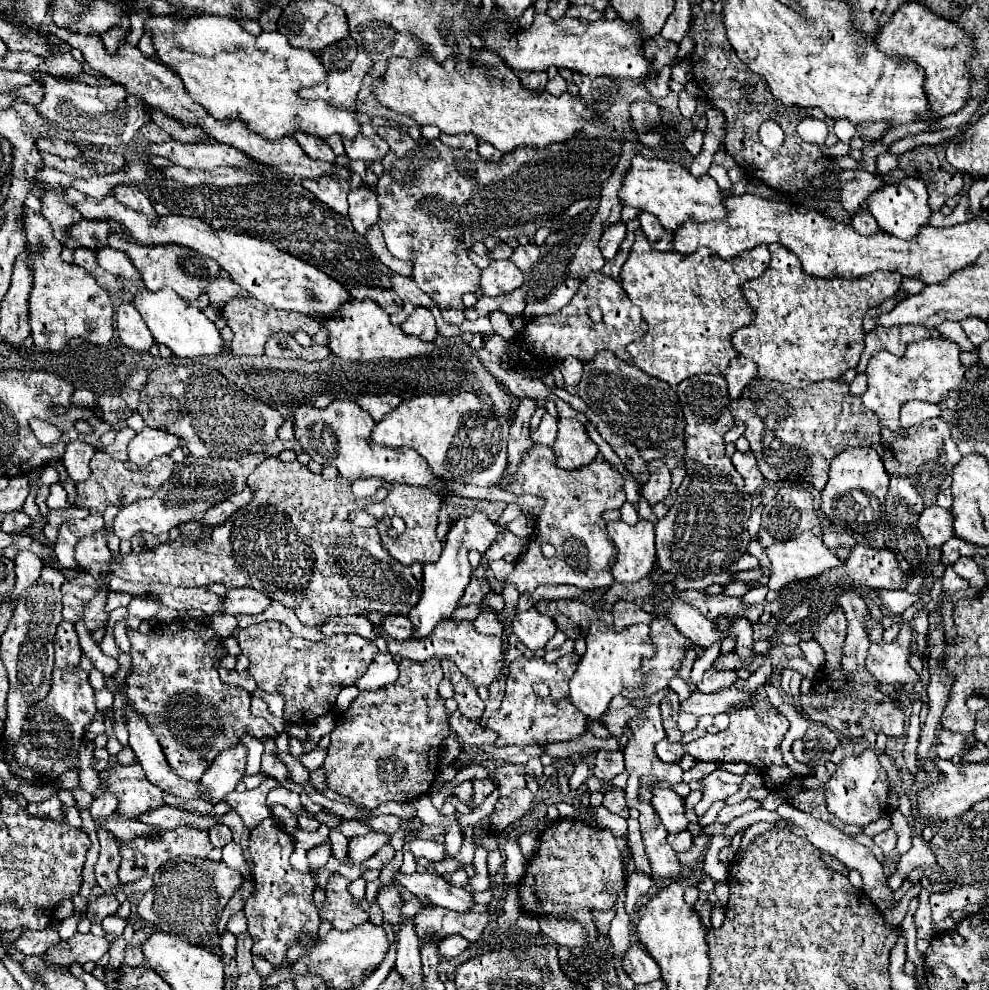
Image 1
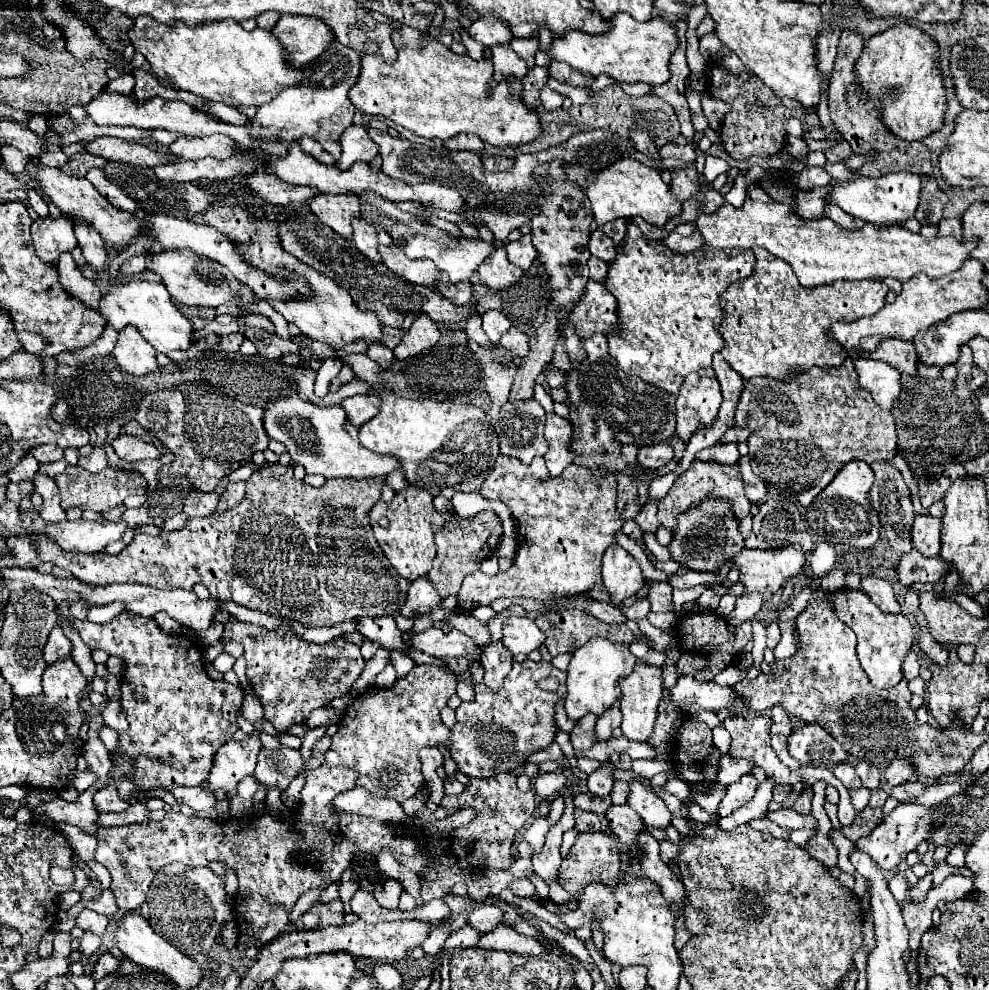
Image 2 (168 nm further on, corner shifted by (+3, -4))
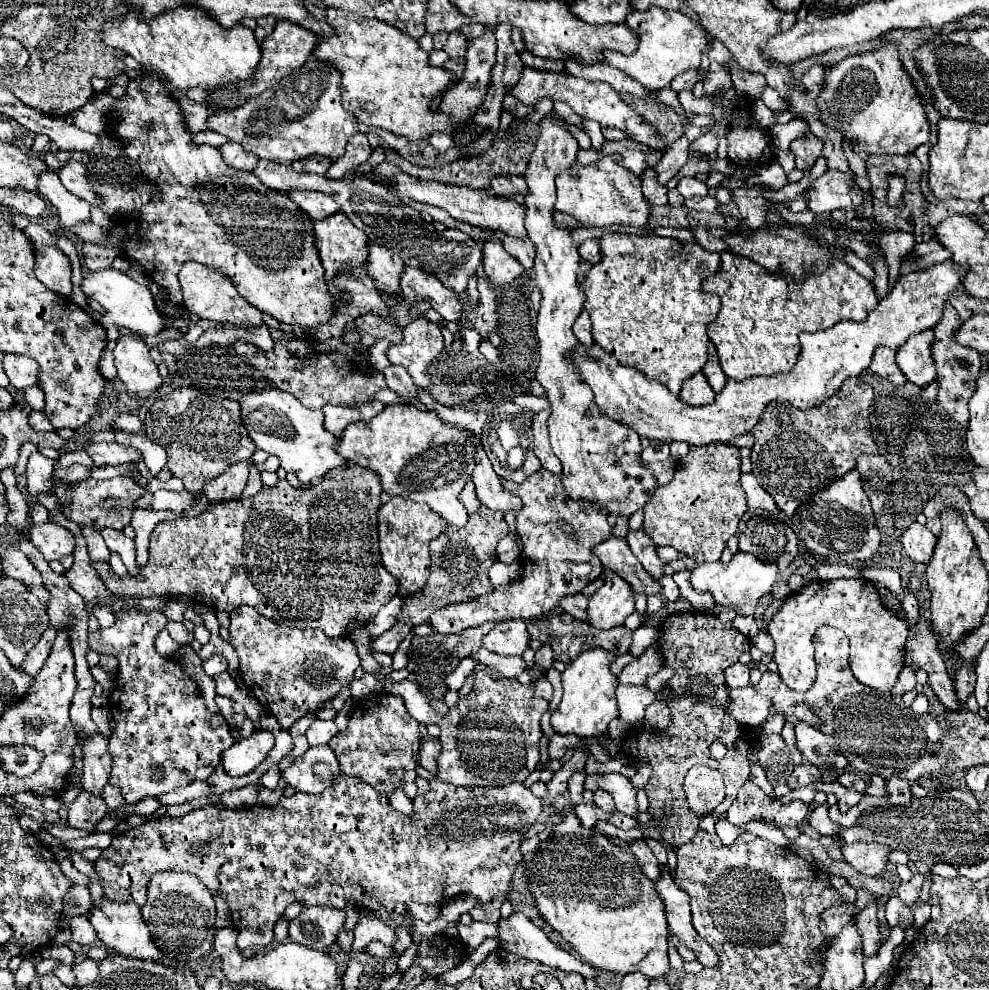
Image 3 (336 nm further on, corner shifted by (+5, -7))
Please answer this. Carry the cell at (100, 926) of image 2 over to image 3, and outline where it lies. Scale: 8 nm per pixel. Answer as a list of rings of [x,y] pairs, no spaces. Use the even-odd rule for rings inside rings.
[[[88,916],[70,918],[70,930],[72,930],[72,940],[78,942],[80,946],[90,946],[96,940],[96,932],[94,932]]]

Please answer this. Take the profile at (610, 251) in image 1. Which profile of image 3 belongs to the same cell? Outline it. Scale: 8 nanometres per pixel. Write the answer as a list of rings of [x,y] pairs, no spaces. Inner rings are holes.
[[[586,240],[580,248],[578,248],[578,254],[584,258],[584,260],[588,260],[590,264],[596,264],[596,262],[600,262],[600,244],[598,244],[598,240]]]

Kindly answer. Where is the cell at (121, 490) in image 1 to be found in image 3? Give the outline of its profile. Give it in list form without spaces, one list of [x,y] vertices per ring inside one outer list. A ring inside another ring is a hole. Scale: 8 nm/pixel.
[[[116,476],[116,478],[108,478],[108,480],[94,480],[88,478],[84,482],[78,482],[72,486],[70,484],[58,484],[56,486],[56,494],[62,502],[66,502],[62,506],[62,514],[76,522],[76,524],[86,524],[92,530],[104,530],[104,528],[114,528],[114,530],[122,530],[124,526],[130,524],[132,518],[132,510],[134,510],[134,502],[144,496],[144,488],[128,476]]]

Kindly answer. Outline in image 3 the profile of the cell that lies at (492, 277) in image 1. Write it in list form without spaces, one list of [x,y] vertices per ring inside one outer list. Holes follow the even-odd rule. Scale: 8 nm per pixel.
[[[488,236],[484,242],[484,274],[494,282],[494,284],[508,284],[514,278],[518,278],[524,268],[516,258],[512,258],[504,248],[502,242],[496,236]]]

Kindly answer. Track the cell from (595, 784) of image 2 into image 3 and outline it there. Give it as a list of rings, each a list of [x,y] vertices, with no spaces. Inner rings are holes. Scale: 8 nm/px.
[[[602,790],[594,792],[594,804],[596,804],[598,808],[602,808],[604,812],[610,812],[610,814],[616,812],[616,808],[614,808],[614,800],[610,798],[610,794],[606,794],[606,792],[602,792]]]

